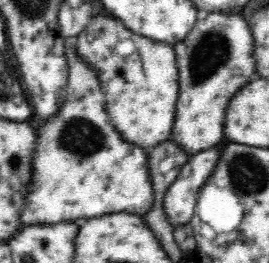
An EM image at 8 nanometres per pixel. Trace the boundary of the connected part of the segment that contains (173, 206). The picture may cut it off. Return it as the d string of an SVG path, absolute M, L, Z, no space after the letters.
M216 145L189 157L189 161L182 167L162 199L162 206L172 228L190 221L201 187L221 163L221 159L222 149Z

